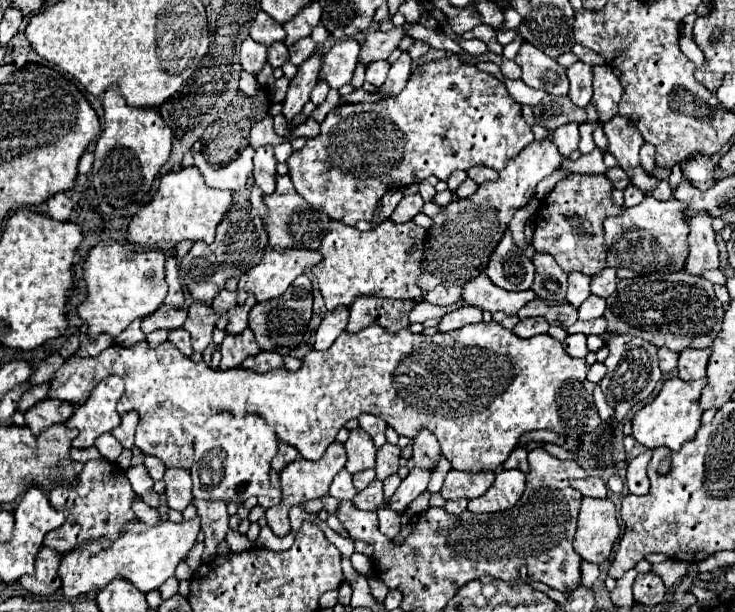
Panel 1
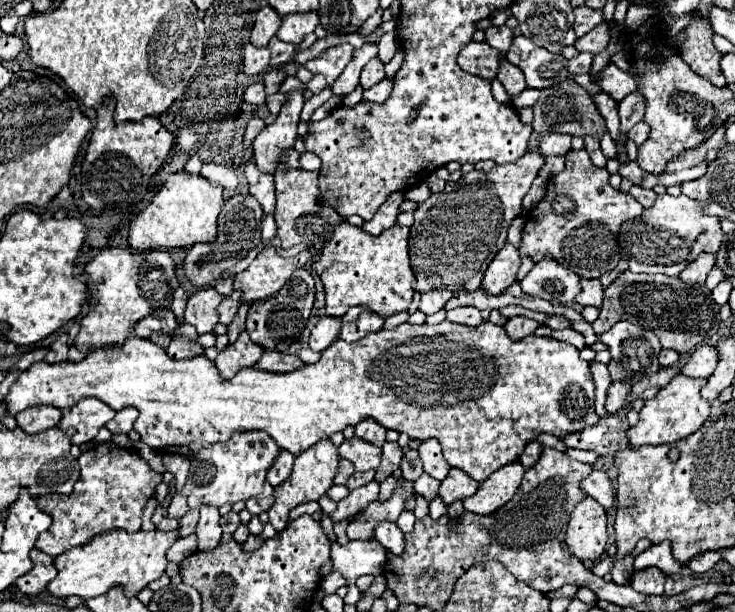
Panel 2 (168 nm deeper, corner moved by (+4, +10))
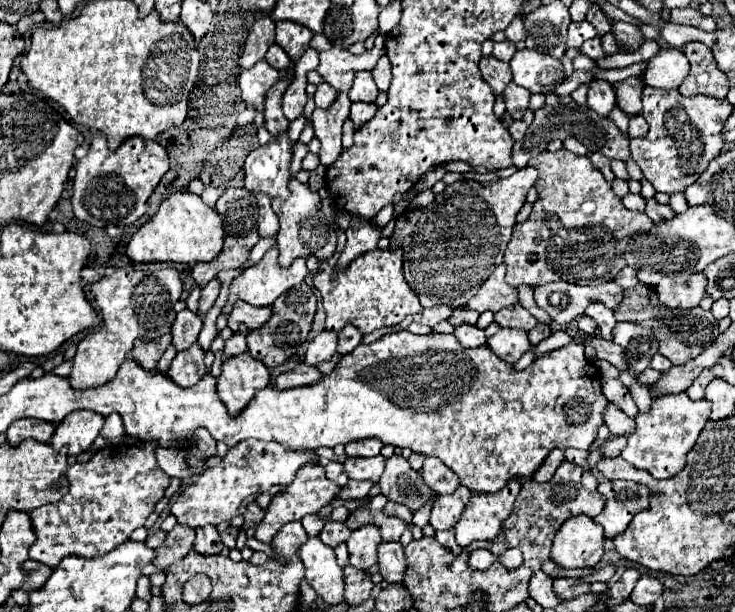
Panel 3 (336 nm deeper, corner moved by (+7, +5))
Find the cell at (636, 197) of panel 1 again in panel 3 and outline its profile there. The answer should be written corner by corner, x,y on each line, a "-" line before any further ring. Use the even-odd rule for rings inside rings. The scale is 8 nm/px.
648,199
648,201
646,201
646,215
648,215
654,223
660,223
660,221
672,219
676,213
672,211
670,205
660,205
660,203
656,203
654,199

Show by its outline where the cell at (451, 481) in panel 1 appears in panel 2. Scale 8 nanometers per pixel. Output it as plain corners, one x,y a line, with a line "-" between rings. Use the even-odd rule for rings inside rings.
451,468
447,478
439,486
439,496
445,504
451,504
457,498
463,500
463,498
475,494
477,488
479,488
477,480
471,480
471,476
465,476
465,472
459,468

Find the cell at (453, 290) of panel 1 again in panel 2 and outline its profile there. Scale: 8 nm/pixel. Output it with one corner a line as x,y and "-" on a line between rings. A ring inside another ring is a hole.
439,288
439,290
429,290
429,292
423,292
421,294
421,302
419,302
419,310
423,312
423,314
435,314
435,312
439,312
443,306
445,306
445,302
449,300
453,296
453,292
449,290
449,288

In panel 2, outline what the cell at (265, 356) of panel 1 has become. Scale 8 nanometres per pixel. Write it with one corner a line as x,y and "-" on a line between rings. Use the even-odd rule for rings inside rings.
265,350
263,356
259,358
259,362
255,364
255,368
267,370
267,372
291,372
299,366
303,366
299,356
283,354
283,352
275,352
275,350

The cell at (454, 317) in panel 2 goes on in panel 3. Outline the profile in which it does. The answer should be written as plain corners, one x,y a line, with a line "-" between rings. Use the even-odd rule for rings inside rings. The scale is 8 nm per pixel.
468,325
456,327
456,333
454,335
460,341
460,345
464,345
464,347
480,347
480,345
486,345
486,335
478,327
468,327

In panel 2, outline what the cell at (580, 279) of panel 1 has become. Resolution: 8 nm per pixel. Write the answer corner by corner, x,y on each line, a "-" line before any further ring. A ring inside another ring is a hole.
581,278
581,292
575,296
575,302
579,302
581,306
601,306
601,298
603,298
603,286
599,280
587,280

